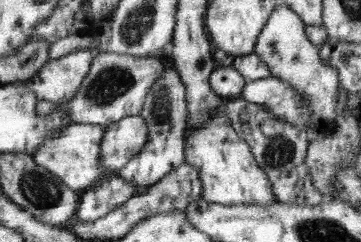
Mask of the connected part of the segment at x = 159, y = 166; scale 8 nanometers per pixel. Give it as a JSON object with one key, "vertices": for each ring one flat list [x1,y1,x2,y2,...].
{"vertices":[[173,42,165,47,161,58,166,66,166,71,150,90,149,98,141,115,146,118,150,126,149,142,138,155,135,155,120,171,116,173,122,179,137,185,146,187,156,185,171,171,177,169,187,161,185,147,187,146,187,115,189,114,188,90,182,82,181,72,177,70,177,64,173,59]]}

